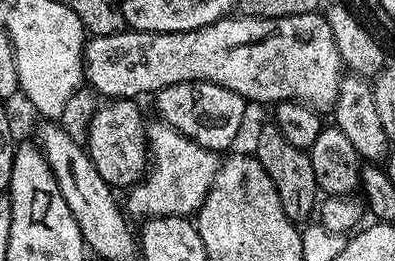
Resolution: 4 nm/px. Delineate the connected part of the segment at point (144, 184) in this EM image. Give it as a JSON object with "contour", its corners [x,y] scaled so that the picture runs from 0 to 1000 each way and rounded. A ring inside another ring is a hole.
{"contour":[[[387,460],[372,483],[372,605],[385,648],[324,732],[327,762],[311,774],[324,831],[375,843],[413,828],[463,835],[496,824],[559,636],[552,579],[494,552],[494,536],[463,521],[420,467]]]}

